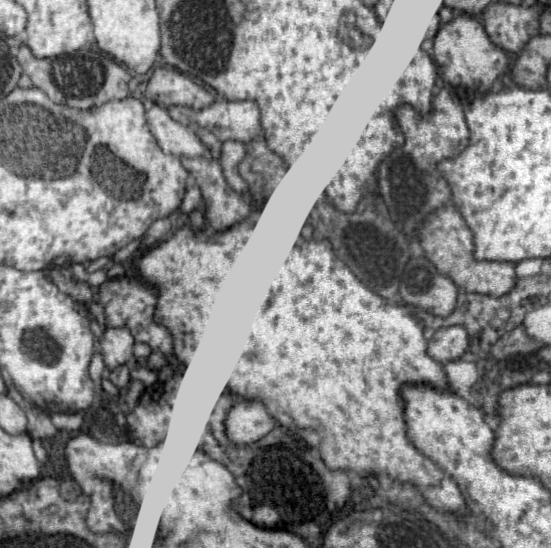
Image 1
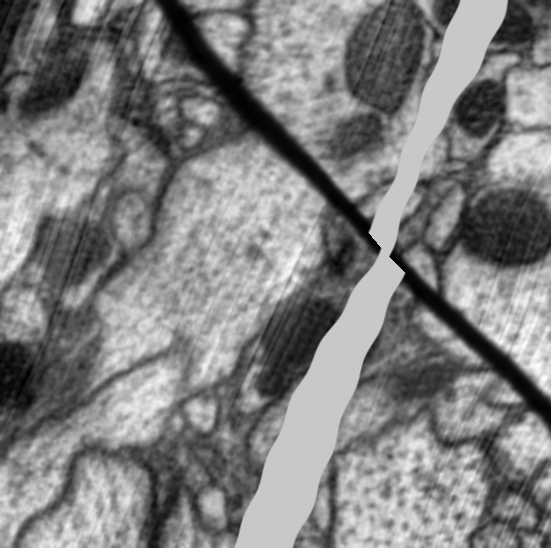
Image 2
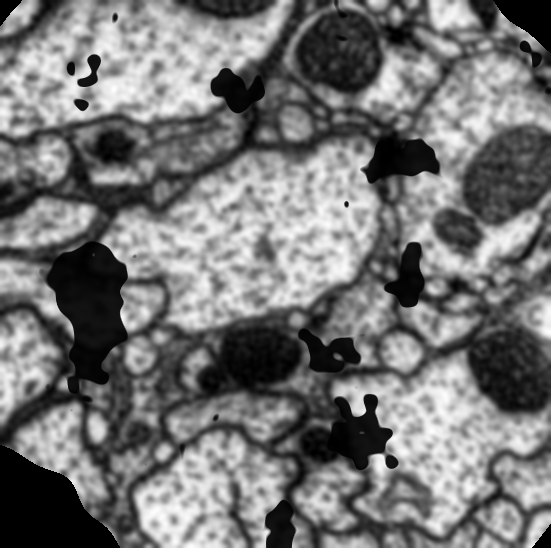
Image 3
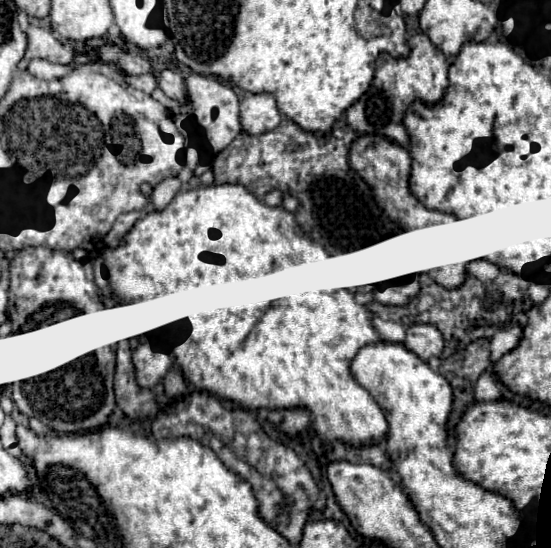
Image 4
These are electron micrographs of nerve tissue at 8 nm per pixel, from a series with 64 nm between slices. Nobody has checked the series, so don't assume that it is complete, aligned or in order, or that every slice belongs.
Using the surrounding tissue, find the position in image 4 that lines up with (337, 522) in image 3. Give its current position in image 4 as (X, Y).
(429, 55)

